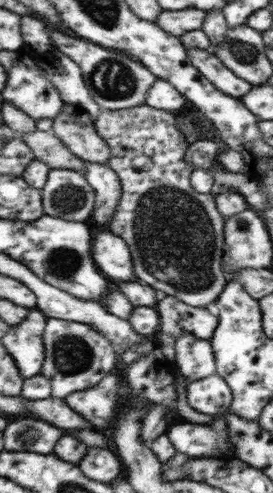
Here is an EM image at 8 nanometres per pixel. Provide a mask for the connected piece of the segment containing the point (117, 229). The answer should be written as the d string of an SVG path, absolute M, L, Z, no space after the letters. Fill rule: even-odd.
M144 103L126 109L103 109L94 119L93 124L96 128L96 133L106 141L111 149L108 166L118 174L121 183L121 198L119 199L118 206L116 206L116 212L113 213L113 218L108 225L108 230L118 237L121 237L126 242L126 245L128 245L132 261L134 261L134 275L140 277L142 281L146 281L146 285L150 285L150 287L153 287L161 293L161 295L171 295L182 301L182 303L191 305L192 307L208 307L208 305L214 303L217 297L224 291L228 280L223 267L223 257L226 246L223 234L224 217L218 212L218 207L215 205L215 196L211 193L198 193L192 187L190 176L194 170L192 170L192 166L184 162L184 154L190 143L188 143L185 135L177 128L176 113L154 109L152 106Z

